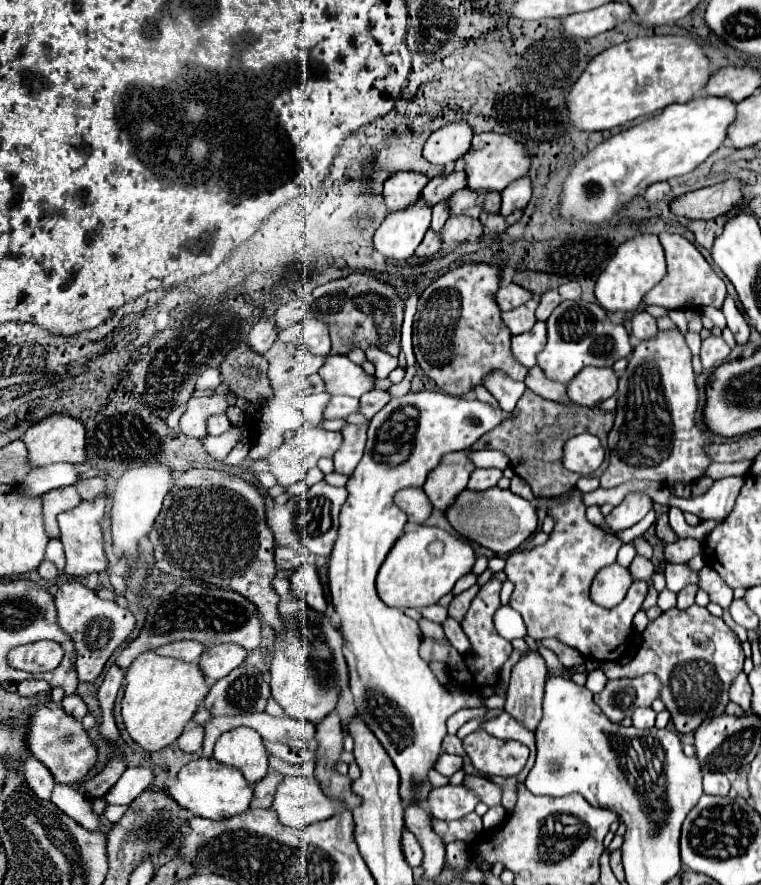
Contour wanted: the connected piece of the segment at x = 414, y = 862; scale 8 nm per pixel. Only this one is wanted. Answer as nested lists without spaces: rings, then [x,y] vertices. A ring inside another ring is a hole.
[[[405,829],[402,833],[402,851],[404,851],[404,859],[408,861],[410,867],[418,867],[422,863],[422,849],[420,843],[416,841],[416,837]],[[408,835],[408,837],[406,837]]]

